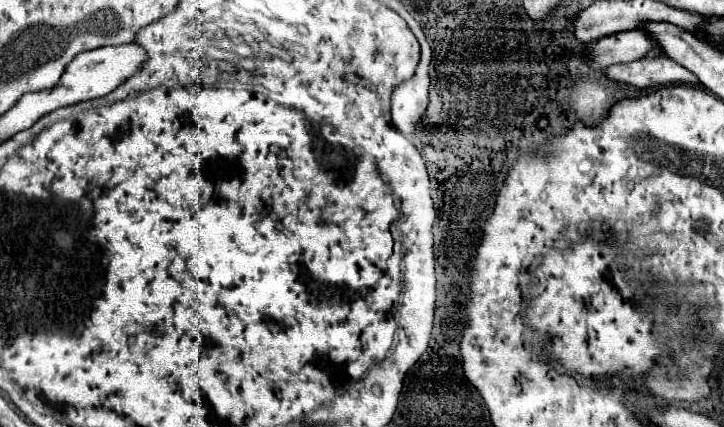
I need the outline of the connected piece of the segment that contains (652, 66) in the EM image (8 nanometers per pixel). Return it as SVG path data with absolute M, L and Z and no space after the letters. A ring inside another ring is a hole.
M655 55L653 59L637 59L631 63L621 63L605 69L605 75L617 83L629 83L635 87L657 87L675 83L697 83L697 77L671 61L665 55Z

